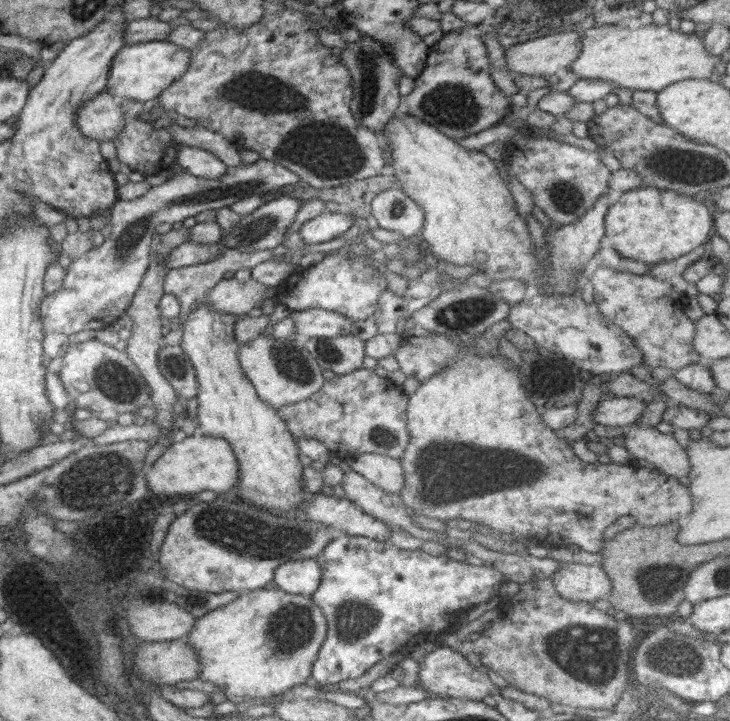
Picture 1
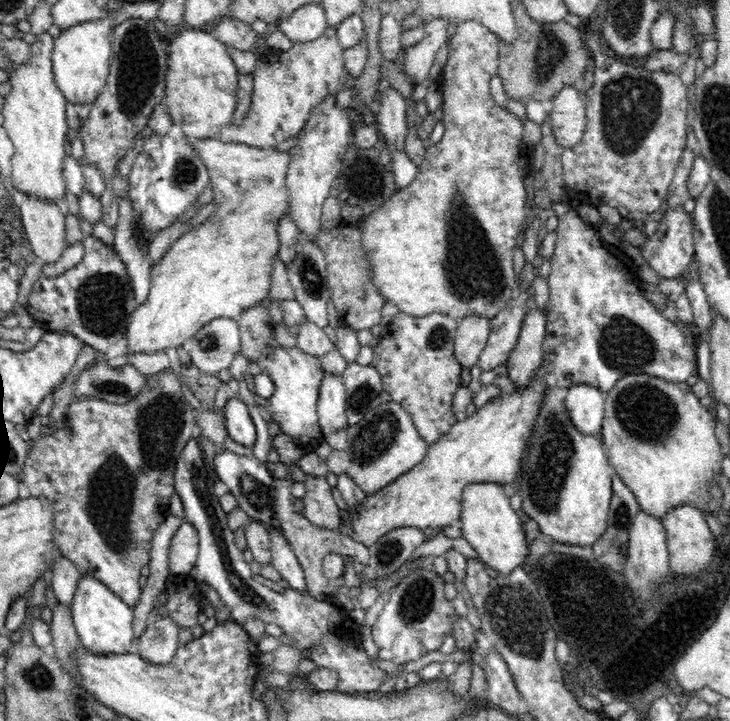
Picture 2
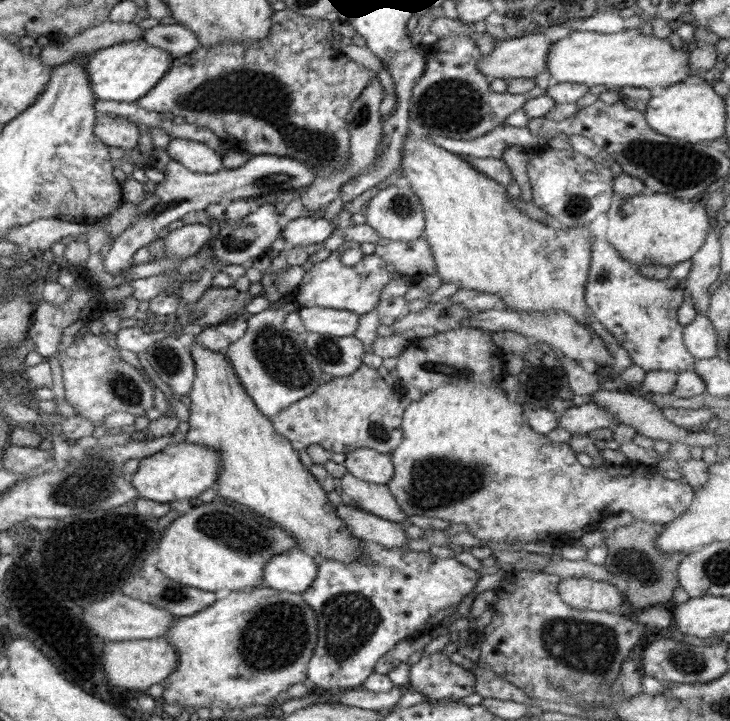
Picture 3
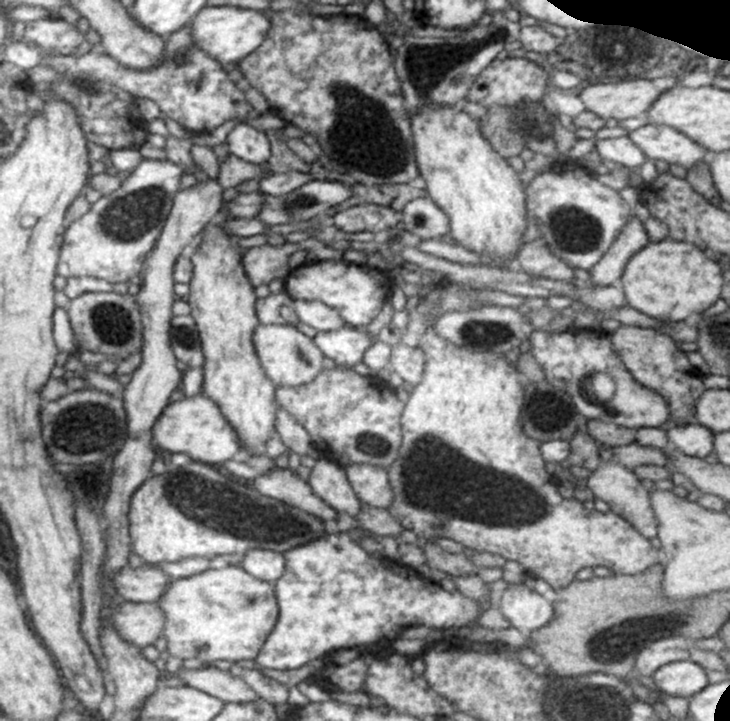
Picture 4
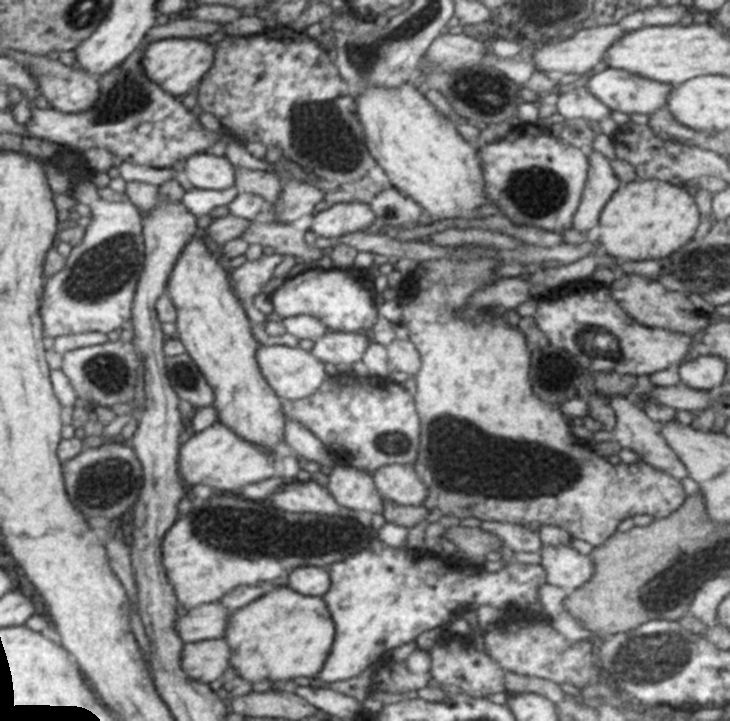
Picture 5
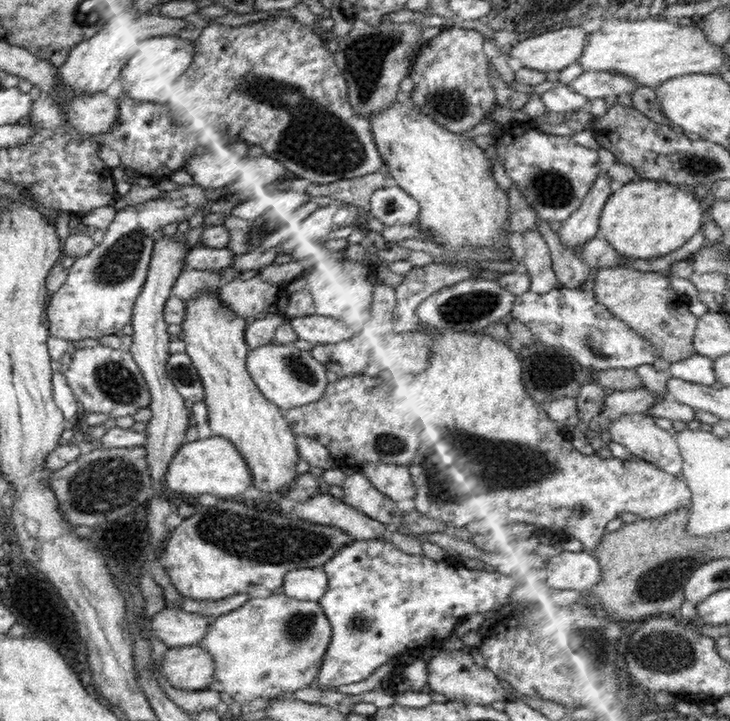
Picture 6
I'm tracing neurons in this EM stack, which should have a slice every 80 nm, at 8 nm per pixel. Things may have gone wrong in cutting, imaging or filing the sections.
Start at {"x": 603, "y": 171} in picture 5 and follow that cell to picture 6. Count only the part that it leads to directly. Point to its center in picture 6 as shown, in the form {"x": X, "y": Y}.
{"x": 584, "y": 224}

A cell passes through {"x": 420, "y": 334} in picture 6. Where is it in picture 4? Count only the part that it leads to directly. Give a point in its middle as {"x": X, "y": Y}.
{"x": 410, "y": 362}

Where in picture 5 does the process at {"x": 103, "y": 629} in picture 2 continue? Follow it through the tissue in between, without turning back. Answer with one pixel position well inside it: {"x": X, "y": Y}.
{"x": 176, "y": 65}

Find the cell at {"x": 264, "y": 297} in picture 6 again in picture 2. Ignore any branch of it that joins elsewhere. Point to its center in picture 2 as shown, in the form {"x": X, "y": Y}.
{"x": 319, "y": 506}

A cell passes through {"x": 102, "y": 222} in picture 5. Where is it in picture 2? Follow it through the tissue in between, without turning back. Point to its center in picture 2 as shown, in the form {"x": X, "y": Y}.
{"x": 325, "y": 632}

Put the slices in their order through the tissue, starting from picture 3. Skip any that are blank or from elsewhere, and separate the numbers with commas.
3, 2, 1, 6, 4, 5

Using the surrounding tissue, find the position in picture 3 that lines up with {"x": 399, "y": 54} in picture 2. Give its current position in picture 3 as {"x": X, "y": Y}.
{"x": 666, "y": 427}

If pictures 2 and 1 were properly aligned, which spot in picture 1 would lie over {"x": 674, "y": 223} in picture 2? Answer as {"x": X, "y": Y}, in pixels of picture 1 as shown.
{"x": 468, "y": 683}

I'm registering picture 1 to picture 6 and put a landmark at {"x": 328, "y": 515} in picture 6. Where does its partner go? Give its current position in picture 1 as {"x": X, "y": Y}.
{"x": 325, "y": 510}

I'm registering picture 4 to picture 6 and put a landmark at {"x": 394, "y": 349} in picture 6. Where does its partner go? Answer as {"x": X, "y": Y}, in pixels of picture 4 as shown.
{"x": 401, "y": 359}

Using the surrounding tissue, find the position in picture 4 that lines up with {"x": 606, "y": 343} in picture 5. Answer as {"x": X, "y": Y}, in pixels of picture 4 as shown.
{"x": 605, "y": 391}

